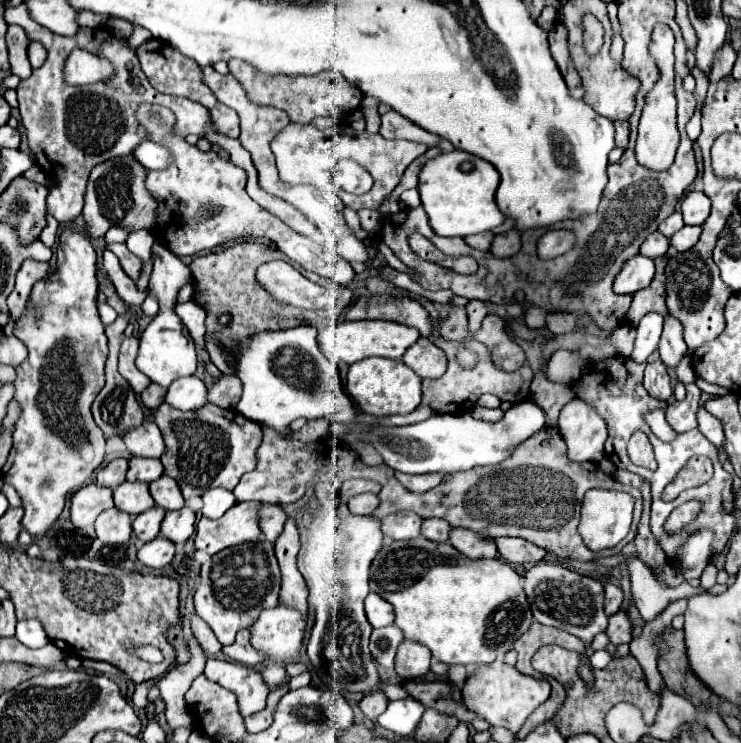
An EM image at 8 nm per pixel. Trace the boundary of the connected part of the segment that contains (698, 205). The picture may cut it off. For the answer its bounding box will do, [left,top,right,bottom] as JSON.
[681,191,711,225]

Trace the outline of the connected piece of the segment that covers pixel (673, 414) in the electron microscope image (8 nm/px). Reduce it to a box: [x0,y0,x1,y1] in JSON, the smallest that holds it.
[665,383,701,433]

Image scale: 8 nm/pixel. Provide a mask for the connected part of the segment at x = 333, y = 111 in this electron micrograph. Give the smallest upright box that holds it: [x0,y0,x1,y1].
[229,59,363,123]

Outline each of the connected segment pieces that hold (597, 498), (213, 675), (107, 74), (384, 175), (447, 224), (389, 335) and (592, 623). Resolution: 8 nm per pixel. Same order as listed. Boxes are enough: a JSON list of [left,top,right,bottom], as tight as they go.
[[577,489,633,551],[205,657,269,717],[63,49,113,85],[337,133,429,211],[419,151,505,237],[319,321,419,363],[525,563,607,641]]

